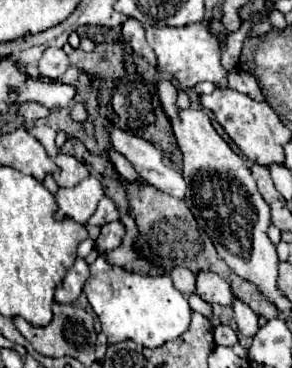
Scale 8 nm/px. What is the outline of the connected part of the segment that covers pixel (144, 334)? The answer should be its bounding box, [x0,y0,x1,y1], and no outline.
[83,257,193,347]

